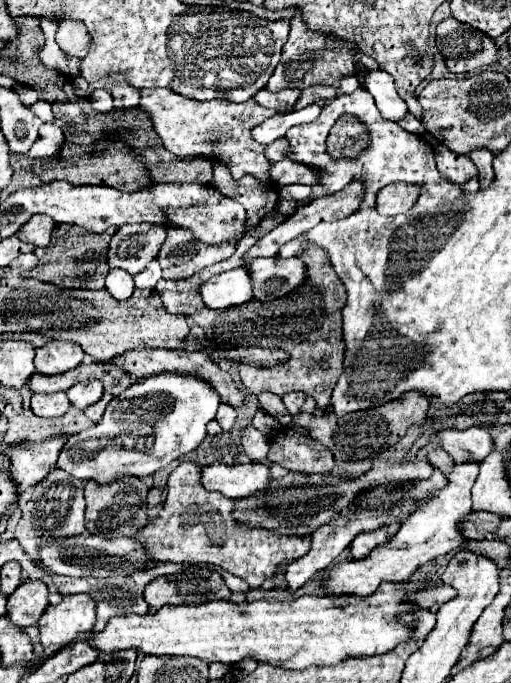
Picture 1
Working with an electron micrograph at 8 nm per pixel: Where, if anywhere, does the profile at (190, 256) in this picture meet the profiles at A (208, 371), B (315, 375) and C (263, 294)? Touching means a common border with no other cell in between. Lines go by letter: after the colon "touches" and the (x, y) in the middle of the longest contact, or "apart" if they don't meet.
A: apart
B: touches (203, 268)
C: apart

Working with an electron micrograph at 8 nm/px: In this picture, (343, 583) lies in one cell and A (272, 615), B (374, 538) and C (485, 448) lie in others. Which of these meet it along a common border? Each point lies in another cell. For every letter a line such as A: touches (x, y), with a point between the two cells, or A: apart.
A: touches (367, 595)
B: touches (370, 552)
C: touches (468, 460)

